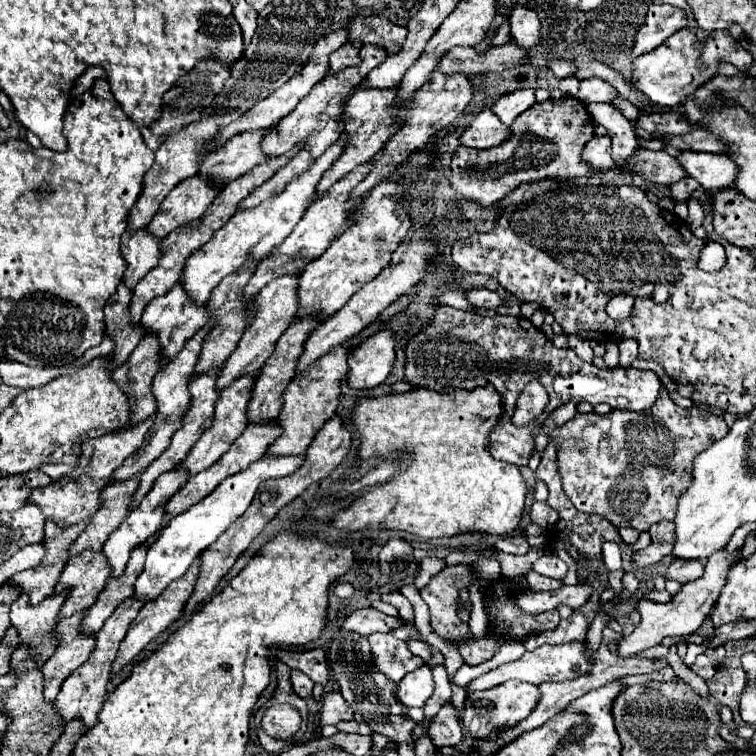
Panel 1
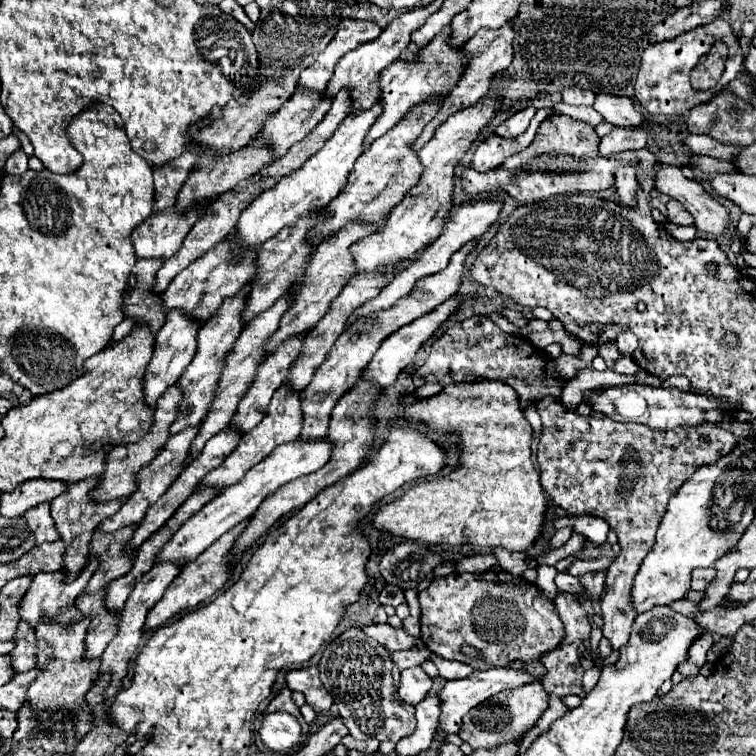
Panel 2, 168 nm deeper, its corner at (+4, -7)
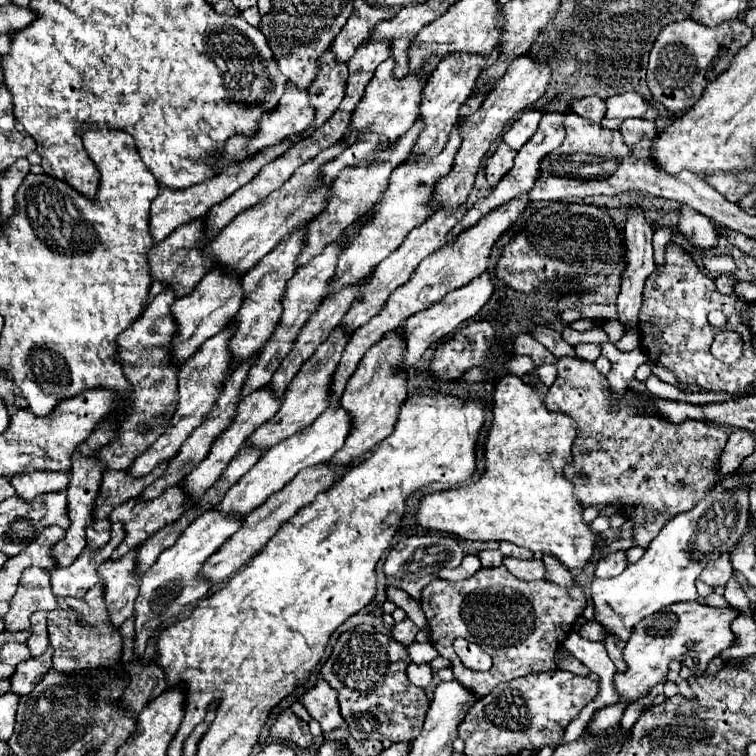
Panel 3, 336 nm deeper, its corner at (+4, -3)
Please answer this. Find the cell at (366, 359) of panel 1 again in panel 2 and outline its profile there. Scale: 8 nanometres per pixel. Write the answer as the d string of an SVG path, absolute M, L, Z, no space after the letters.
M454 296L454 298L446 300L444 304L440 304L438 308L434 308L430 314L424 314L424 316L420 316L418 320L414 320L412 324L406 324L406 326L402 326L400 330L396 330L390 338L386 338L386 340L382 342L382 346L380 346L380 350L374 354L372 362L364 368L362 378L370 378L370 380L374 380L376 384L380 384L380 386L384 386L384 388L386 388L386 386L392 386L392 384L396 382L398 374L400 374L406 366L410 366L410 364L414 362L414 354L420 350L420 346L422 346L426 340L430 340L430 338L442 328L442 324L444 324L452 314L456 314L456 312L460 310L460 304L462 304L462 298L460 298L460 296Z

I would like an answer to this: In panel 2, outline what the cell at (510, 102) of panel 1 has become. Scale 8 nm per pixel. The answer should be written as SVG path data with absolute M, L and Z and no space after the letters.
M526 108L526 110L516 112L514 116L510 116L504 124L500 124L496 128L496 134L502 136L502 138L516 138L516 136L520 136L522 132L526 132L526 128L528 128L530 120L534 118L534 114L536 114L536 108Z

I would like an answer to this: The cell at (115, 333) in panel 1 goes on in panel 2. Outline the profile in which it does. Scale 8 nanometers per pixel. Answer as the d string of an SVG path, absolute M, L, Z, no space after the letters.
M140 258L132 270L130 276L130 286L124 296L124 308L126 316L134 318L136 324L146 320L154 332L162 328L166 314L164 304L162 304L162 294L154 296L154 278L158 268L162 268L164 260L156 258Z

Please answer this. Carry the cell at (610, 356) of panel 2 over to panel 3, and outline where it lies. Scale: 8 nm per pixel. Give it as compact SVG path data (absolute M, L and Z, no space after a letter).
M634 328L634 332L630 330L628 334L624 334L624 336L616 342L616 348L622 350L622 352L632 352L632 350L638 348L638 346L640 346L640 332L638 332L638 328Z

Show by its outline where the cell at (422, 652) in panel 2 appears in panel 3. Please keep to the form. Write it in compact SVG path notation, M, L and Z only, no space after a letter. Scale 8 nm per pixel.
M414 642L414 644L406 646L406 652L408 652L410 660L416 664L432 662L438 656L438 652L434 650L434 646L430 642Z

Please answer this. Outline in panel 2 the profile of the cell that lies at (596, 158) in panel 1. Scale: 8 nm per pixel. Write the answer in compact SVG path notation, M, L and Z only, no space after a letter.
M614 128L610 134L606 134L600 142L600 152L602 156L610 156L610 154L618 154L624 150L642 150L646 148L648 142L648 134L638 128L638 130L630 130L630 128Z

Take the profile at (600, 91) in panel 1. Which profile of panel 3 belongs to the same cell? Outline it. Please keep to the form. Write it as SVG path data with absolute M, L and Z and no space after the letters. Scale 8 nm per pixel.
M626 92L626 94L612 96L606 100L606 118L614 118L614 120L648 118L648 120L656 120L658 112L640 94Z

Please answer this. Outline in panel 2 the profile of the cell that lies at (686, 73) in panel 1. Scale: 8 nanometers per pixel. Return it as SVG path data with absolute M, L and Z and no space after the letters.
M714 20L702 28L694 28L690 32L684 32L682 36L676 36L674 40L662 40L658 44L648 44L642 56L642 64L640 64L640 72L634 84L634 94L636 100L650 112L650 114L686 114L690 108L706 104L712 96L714 90L694 90L690 86L690 70L698 64L698 60L710 52L712 44L724 40L724 44L728 46L730 54L726 60L726 70L718 82L718 92L722 92L730 80L734 80L738 76L738 72L742 70L742 62L744 62L744 52L740 48L738 38L732 32L732 26L726 20Z

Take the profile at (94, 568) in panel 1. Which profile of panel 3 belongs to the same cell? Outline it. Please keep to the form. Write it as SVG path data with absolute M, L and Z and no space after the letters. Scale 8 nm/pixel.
M174 486L174 488L168 488L166 492L162 492L162 496L154 498L154 500L148 500L148 502L142 502L140 498L132 498L128 502L124 502L122 506L114 508L114 512L110 514L110 520L112 522L122 522L124 524L124 530L126 530L126 538L124 542L112 552L110 560L118 560L122 558L124 554L128 554L130 550L136 550L140 548L152 534L156 534L160 528L164 528L166 524L178 520L178 516L182 516L186 510L190 508L188 500L186 500L186 494L182 492L180 486Z

